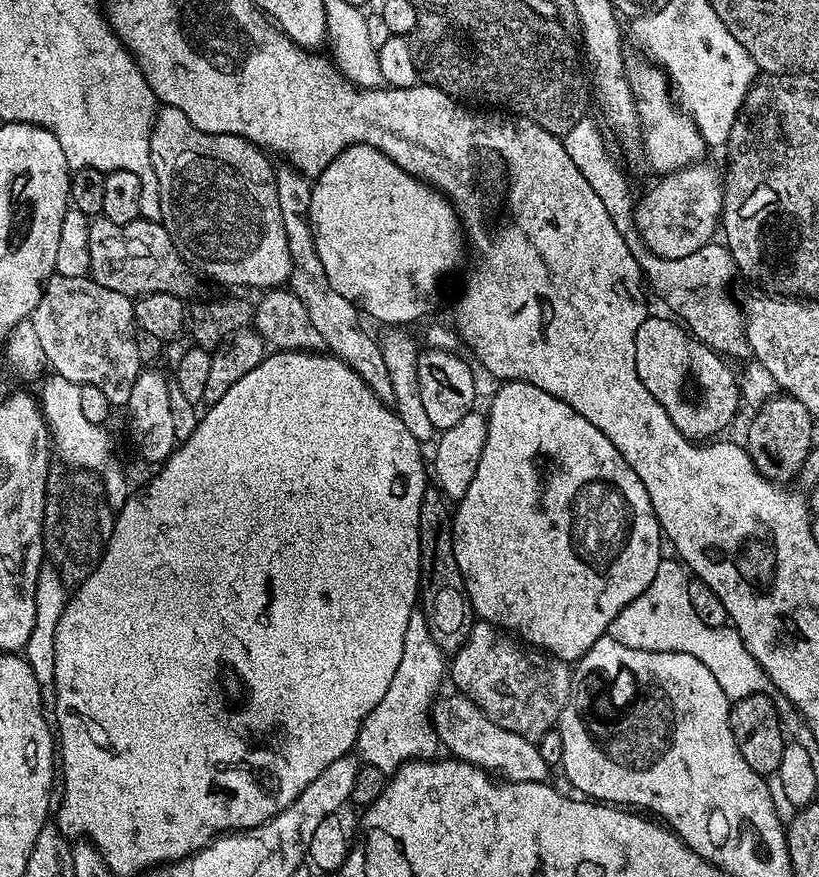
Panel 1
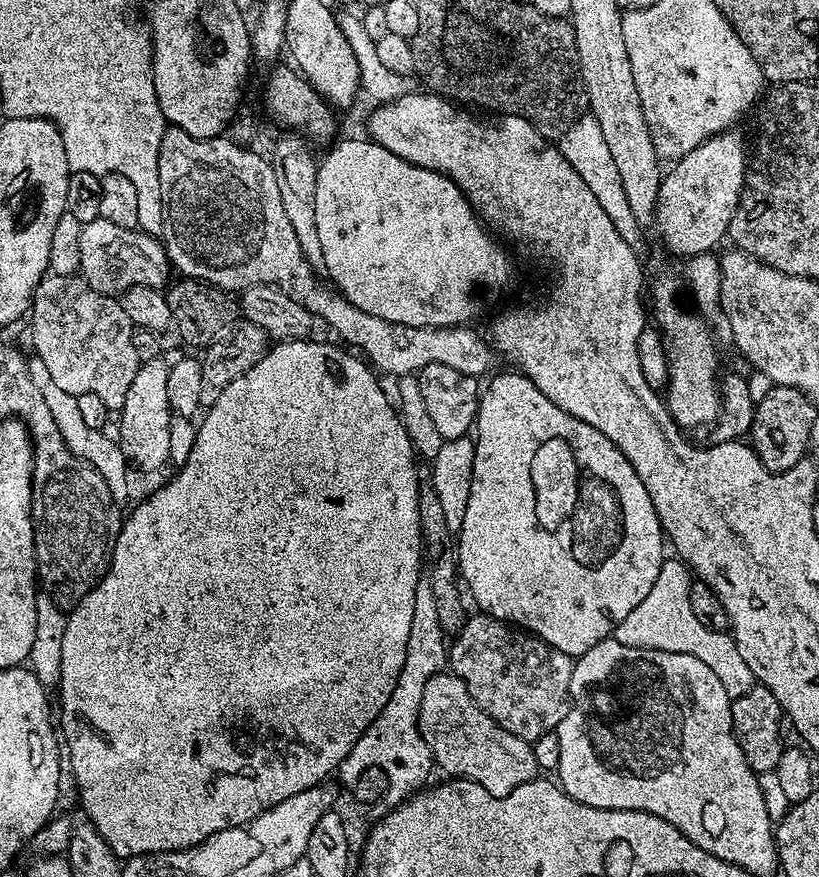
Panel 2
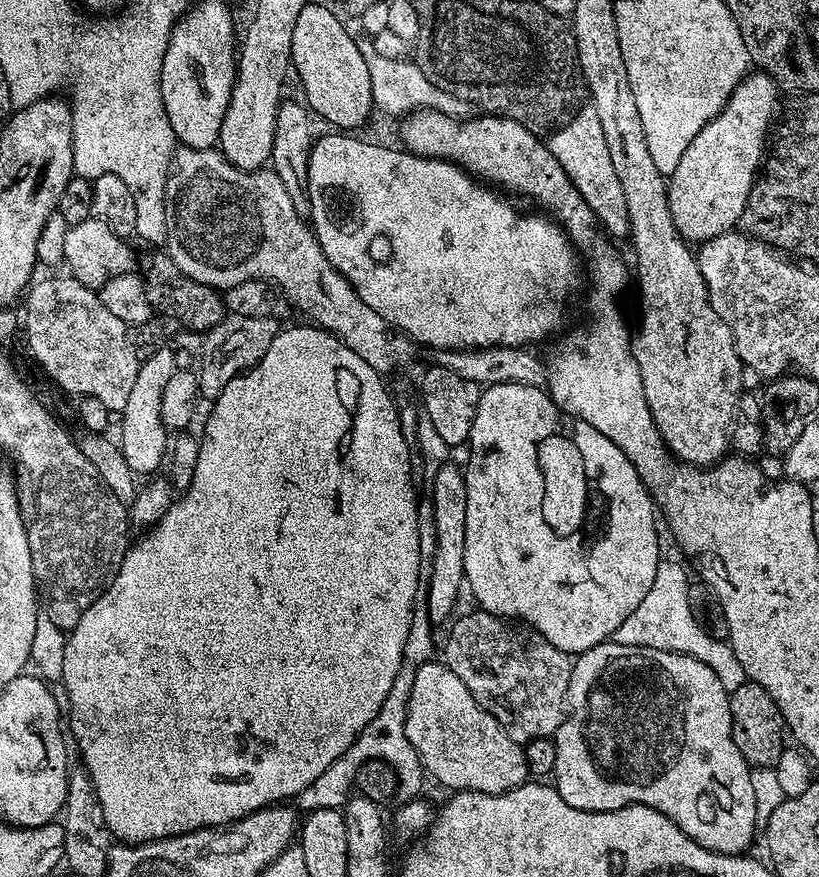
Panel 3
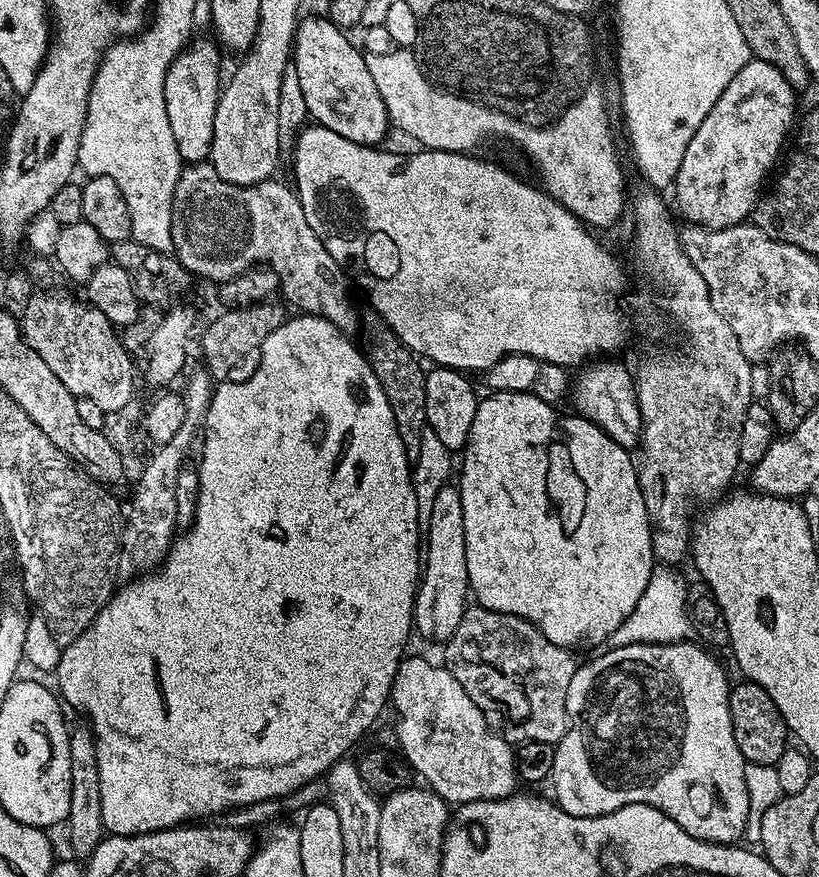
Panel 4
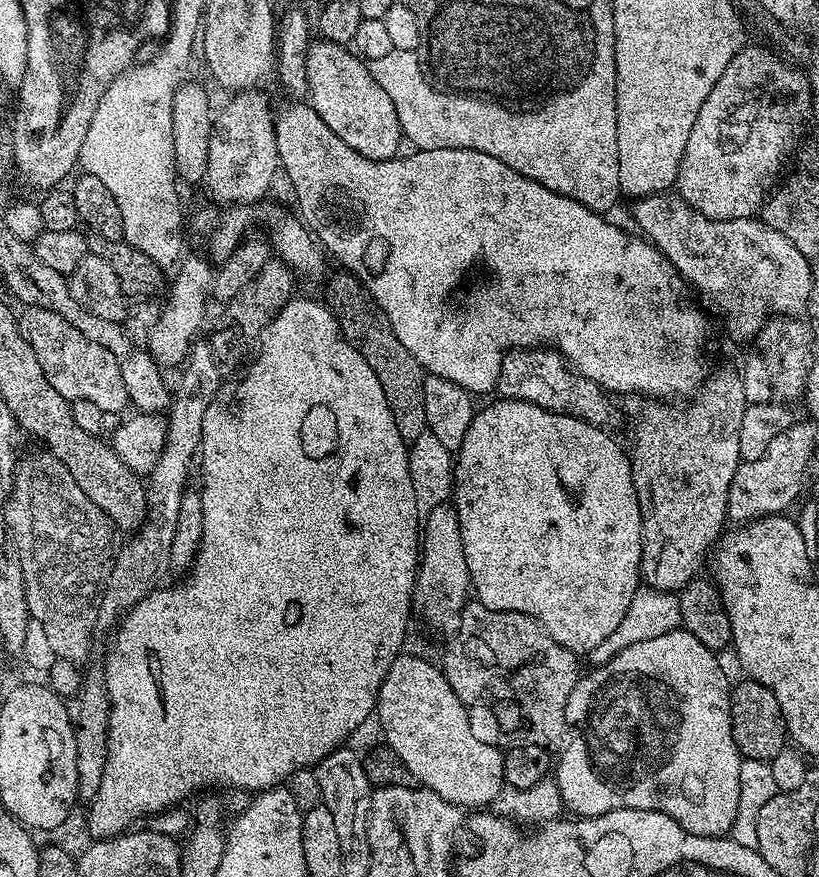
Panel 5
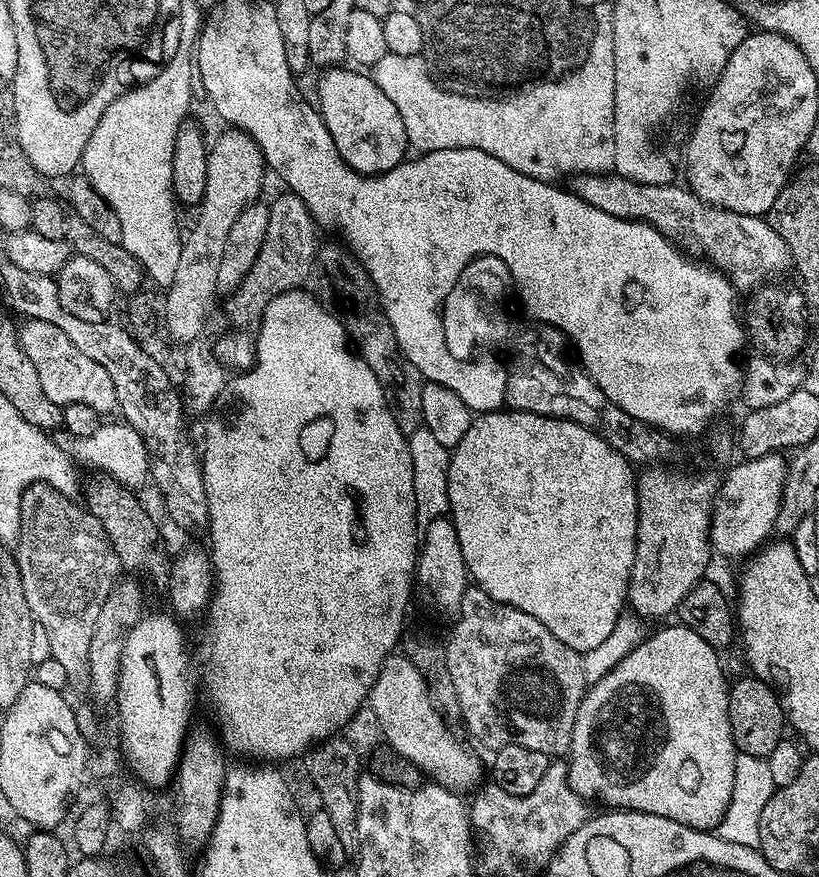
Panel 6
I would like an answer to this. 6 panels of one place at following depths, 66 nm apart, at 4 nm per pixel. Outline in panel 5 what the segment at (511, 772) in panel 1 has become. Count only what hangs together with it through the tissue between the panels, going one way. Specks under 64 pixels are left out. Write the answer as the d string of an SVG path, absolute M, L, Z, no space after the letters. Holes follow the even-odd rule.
M407 652L396 656L383 679L375 713L384 732L385 745L402 758L417 783L464 810L480 810L495 803L504 788L503 751L474 734L467 708L454 694L448 679L437 665L435 667L426 659Z

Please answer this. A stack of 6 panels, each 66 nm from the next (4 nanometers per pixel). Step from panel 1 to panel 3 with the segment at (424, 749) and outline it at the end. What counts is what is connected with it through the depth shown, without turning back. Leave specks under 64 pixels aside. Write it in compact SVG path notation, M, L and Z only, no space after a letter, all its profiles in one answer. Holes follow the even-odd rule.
M430 496L422 502L422 516L428 523L422 522L419 526L419 562L418 562L418 587L415 591L415 606L412 608L412 620L410 631L403 646L403 661L400 663L398 674L394 678L390 694L383 703L382 710L362 730L362 734L351 744L346 754L335 760L325 773L321 774L318 781L320 788L320 800L318 806L322 809L341 809L347 804L356 781L358 770L368 761L384 761L394 769L399 780L396 787L395 801L408 803L415 799L421 792L426 771L414 746L410 744L406 732L405 722L407 718L407 706L417 670L421 665L433 659L434 652L434 625L429 618L428 596L431 575L434 574L434 551L437 539L435 537L435 525L431 520L434 518L433 500Z

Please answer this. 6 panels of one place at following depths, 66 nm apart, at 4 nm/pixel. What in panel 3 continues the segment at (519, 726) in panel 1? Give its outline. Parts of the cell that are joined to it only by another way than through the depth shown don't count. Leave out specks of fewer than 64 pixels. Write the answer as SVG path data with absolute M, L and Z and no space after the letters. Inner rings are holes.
M483 610L468 612L460 621L451 625L452 633L444 644L443 663L462 680L473 698L504 728L510 738L521 745L543 736L555 737L556 731L566 719L568 687L572 677L573 661L569 653L558 650L538 630L513 622L503 616L495 616Z

